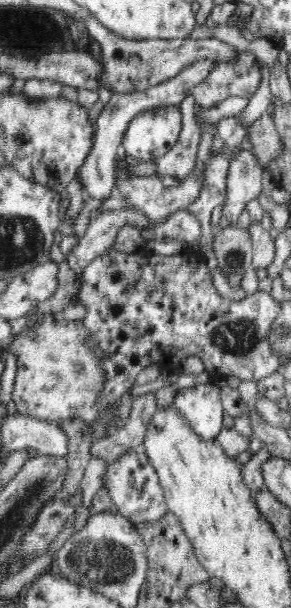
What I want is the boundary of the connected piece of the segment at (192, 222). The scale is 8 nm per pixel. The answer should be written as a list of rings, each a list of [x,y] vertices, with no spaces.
[[[179,210],[161,224],[153,227],[141,227],[144,240],[165,240],[177,238],[187,242],[201,239],[202,226],[199,219],[189,210]]]

